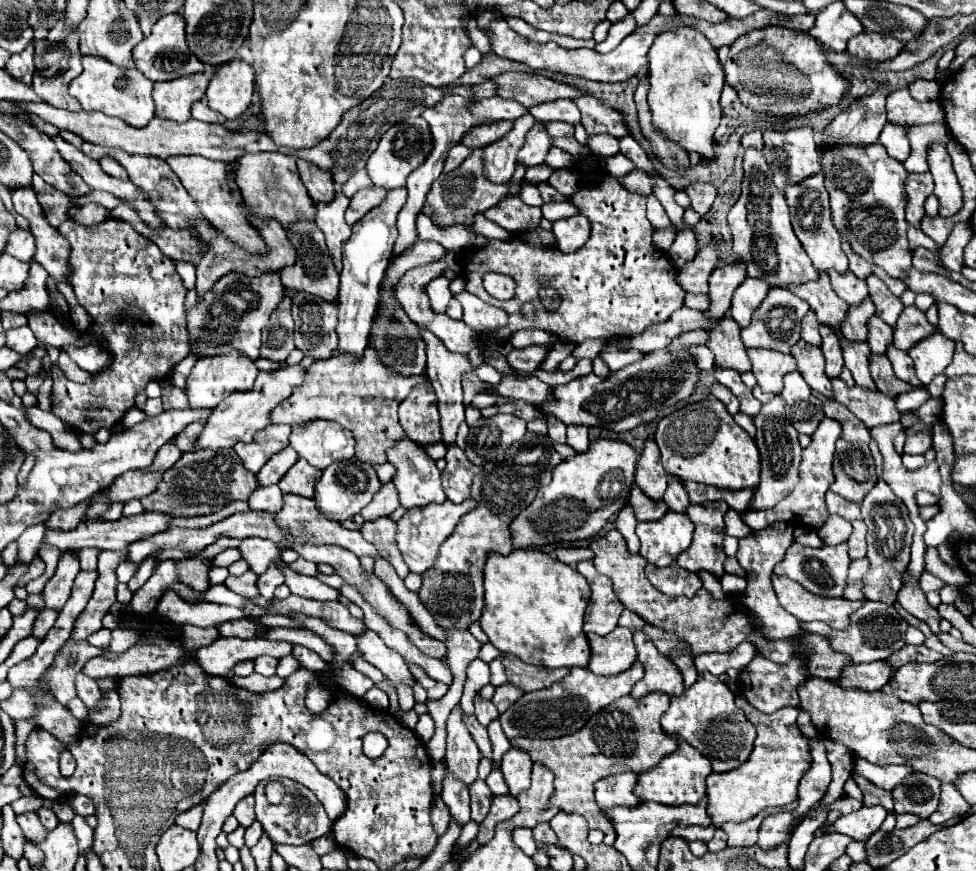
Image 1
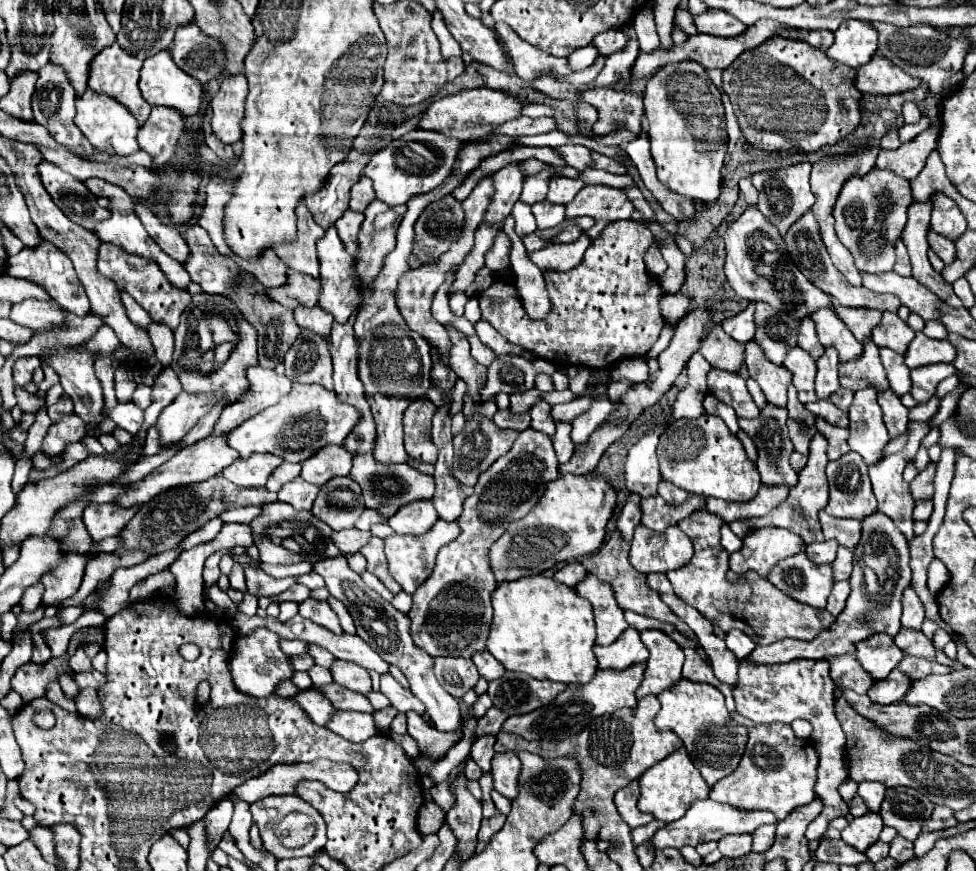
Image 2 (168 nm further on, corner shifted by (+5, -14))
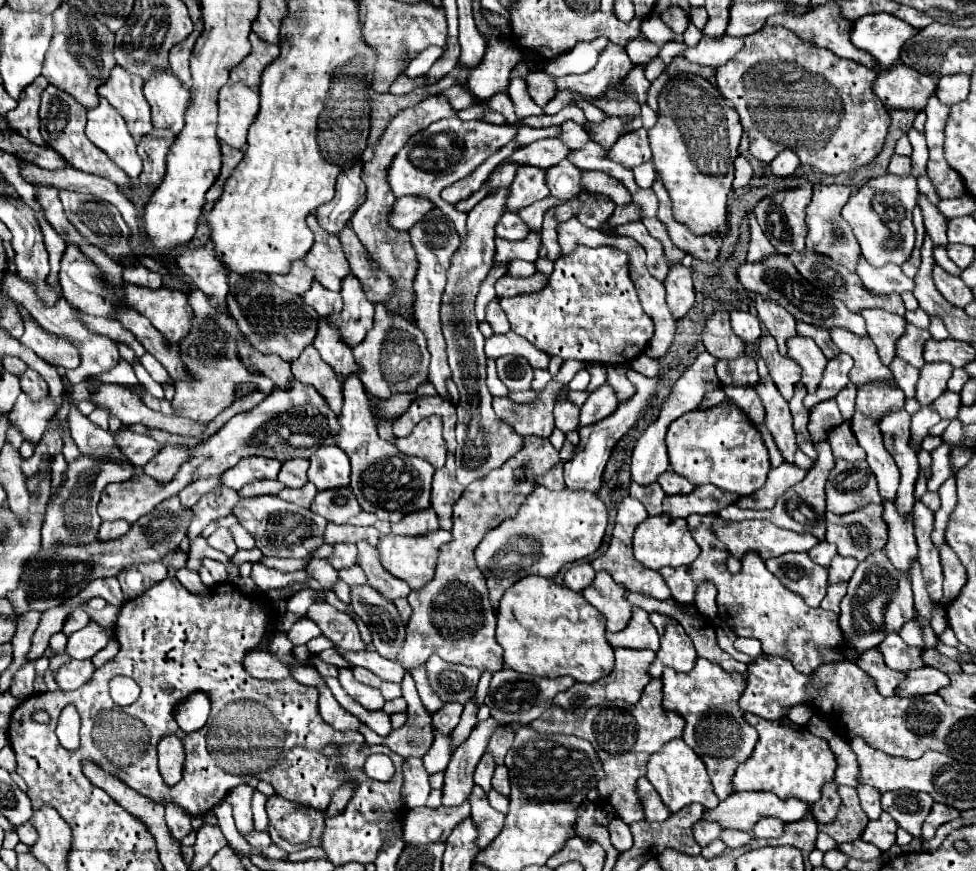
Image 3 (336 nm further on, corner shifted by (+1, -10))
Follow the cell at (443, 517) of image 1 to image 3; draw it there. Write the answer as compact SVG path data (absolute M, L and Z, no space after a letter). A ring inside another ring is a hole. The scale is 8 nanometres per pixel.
M443 529L435 531L433 535L423 535L419 539L409 539L409 537L389 533L389 535L379 539L379 545L377 545L379 561L391 575L395 575L397 579L403 579L411 589L421 589L435 575L435 563L437 563L439 547L451 539L453 539L451 531L443 531Z

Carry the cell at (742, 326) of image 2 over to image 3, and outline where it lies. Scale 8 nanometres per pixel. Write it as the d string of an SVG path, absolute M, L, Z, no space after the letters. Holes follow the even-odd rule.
M733 311L731 313L731 327L737 333L737 337L741 337L745 343L753 343L761 337L761 323L751 313Z

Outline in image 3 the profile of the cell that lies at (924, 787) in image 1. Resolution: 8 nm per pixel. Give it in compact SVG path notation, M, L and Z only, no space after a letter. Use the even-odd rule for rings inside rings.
M889 791L881 795L881 807L887 811L899 827L907 829L913 835L913 841L907 845L909 851L921 851L921 825L929 815L933 799L917 791Z

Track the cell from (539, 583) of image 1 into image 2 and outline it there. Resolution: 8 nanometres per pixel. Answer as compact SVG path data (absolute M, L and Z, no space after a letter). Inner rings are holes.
M521 577L497 585L491 595L493 623L487 651L509 671L527 673L533 679L561 683L589 683L597 673L593 655L595 621L589 603L571 587L551 577Z

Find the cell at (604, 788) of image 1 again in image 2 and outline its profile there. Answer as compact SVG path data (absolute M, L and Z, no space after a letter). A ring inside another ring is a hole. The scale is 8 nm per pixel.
M631 781L627 787L619 789L615 793L615 799L613 799L615 807L617 807L617 813L623 817L623 821L631 829L647 825L649 821L653 821L653 815L645 815L637 809L637 795L639 795L639 783Z

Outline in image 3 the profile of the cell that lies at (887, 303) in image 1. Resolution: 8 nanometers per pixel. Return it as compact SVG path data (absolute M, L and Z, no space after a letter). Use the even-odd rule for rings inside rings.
M907 325L907 331L905 335L897 341L897 357L911 363L913 367L921 369L925 365L925 359L923 359L923 345L925 341L931 337L929 331L925 329L919 329L915 325Z

